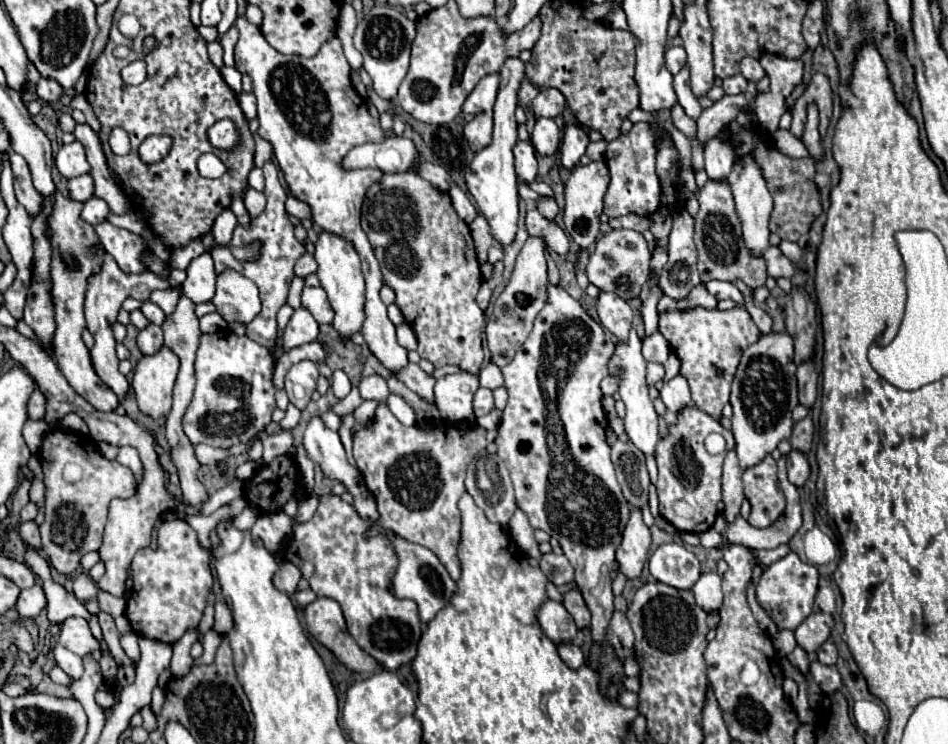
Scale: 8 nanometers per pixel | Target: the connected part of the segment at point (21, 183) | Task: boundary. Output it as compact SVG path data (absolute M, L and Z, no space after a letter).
M11 153L9 157L11 157L13 175L15 175L15 195L17 195L17 201L27 209L29 215L37 215L41 205L43 205L43 199L33 189L29 167L27 167L27 163L25 163L25 159L21 155L13 155Z

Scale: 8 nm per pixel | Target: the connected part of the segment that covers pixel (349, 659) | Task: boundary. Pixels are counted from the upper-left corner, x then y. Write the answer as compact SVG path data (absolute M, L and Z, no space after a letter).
M317 597L305 607L305 625L307 631L325 645L333 655L355 673L373 673L377 671L377 661L367 655L355 639L349 635L341 607L329 597Z

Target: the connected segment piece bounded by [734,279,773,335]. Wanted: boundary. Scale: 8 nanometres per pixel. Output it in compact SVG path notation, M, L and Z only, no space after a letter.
M737 280L734 282L734 285L737 285L739 289L741 289L741 293L745 295L745 303L747 303L747 311L749 311L749 315L751 315L751 319L755 321L755 325L759 327L759 331L763 333L763 335L769 335L771 333L771 325L773 325L773 321L771 321L771 317L755 303L755 299L753 299L753 293L751 293L751 289L743 283L741 280Z

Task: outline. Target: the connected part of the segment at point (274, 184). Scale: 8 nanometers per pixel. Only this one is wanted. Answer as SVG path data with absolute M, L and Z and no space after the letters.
M267 161L263 165L263 175L265 175L265 191L263 193L267 197L267 207L265 207L265 211L257 219L251 221L251 227L249 229L237 227L235 233L233 233L233 239L231 239L231 245L233 247L247 247L247 245L259 241L261 243L261 257L255 259L255 261L239 261L225 247L213 249L211 255L213 255L213 261L215 261L215 273L217 275L223 273L223 269L235 269L237 273L243 273L243 277L255 281L257 289L259 289L261 303L263 303L263 311L259 313L257 321L251 321L247 325L247 337L251 337L253 341L257 341L259 345L263 345L267 349L273 349L275 347L275 337L277 337L277 321L275 321L275 315L277 315L279 307L285 305L285 301L287 301L287 291L289 291L291 281L295 277L293 265L305 253L305 247L293 235L293 225L291 225L289 215L285 211L287 191L281 185L279 171L277 171L277 167L271 161Z

